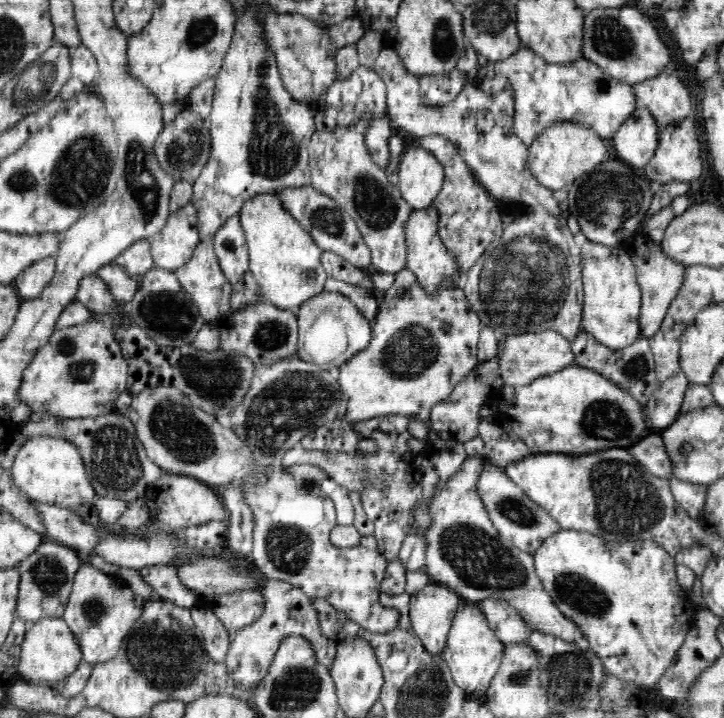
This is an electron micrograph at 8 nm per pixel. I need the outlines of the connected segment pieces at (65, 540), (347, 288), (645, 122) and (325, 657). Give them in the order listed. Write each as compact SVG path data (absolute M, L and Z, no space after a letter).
M33 501L45 526L44 538L70 547L81 558L92 553L96 544L96 532L90 525L83 524L74 512L64 507Z
M328 278L325 283L325 292L338 292L346 299L350 299L356 305L360 314L371 322L378 314L380 294L376 290L366 291L360 287Z
M636 106L612 137L616 154L629 165L644 169L658 147L660 129L647 108Z
M266 580L260 590L264 597L264 610L251 626L234 633L229 642L225 666L239 691L254 690L266 676L282 638L297 635L307 639L316 653L316 659L326 667L332 666L338 648L338 641L324 637L319 630L318 617L311 599L300 587L281 580Z

